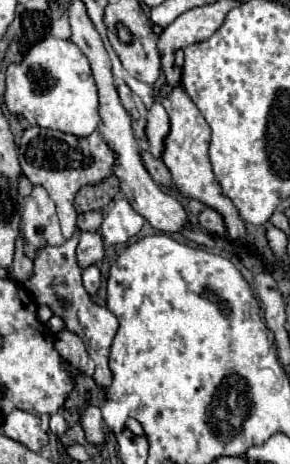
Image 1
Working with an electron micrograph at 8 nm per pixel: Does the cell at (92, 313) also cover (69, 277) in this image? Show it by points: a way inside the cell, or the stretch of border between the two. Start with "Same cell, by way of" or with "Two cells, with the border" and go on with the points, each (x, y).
Same cell, by way of (75, 299)

